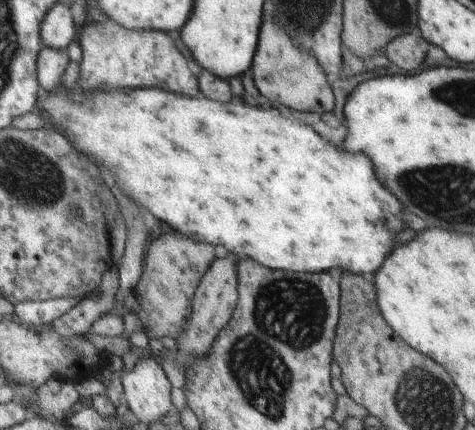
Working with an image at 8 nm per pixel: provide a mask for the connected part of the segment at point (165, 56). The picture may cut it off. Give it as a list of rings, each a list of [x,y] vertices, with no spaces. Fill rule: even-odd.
[[[107,19],[105,22],[98,23],[94,21],[90,21],[85,23],[80,27],[80,31],[77,39],[78,44],[82,50],[82,74],[80,74],[80,86],[84,88],[84,90],[90,90],[90,88],[102,88],[102,90],[134,90],[134,86],[136,88],[162,88],[162,90],[168,90],[168,92],[176,92],[176,94],[186,94],[186,96],[196,96],[196,78],[192,76],[192,72],[190,72],[190,68],[186,66],[186,60],[184,60],[184,56],[178,52],[178,48],[174,46],[174,42],[166,36],[166,32],[163,31],[149,31],[146,30],[128,30],[126,27],[120,26],[118,23]]]

